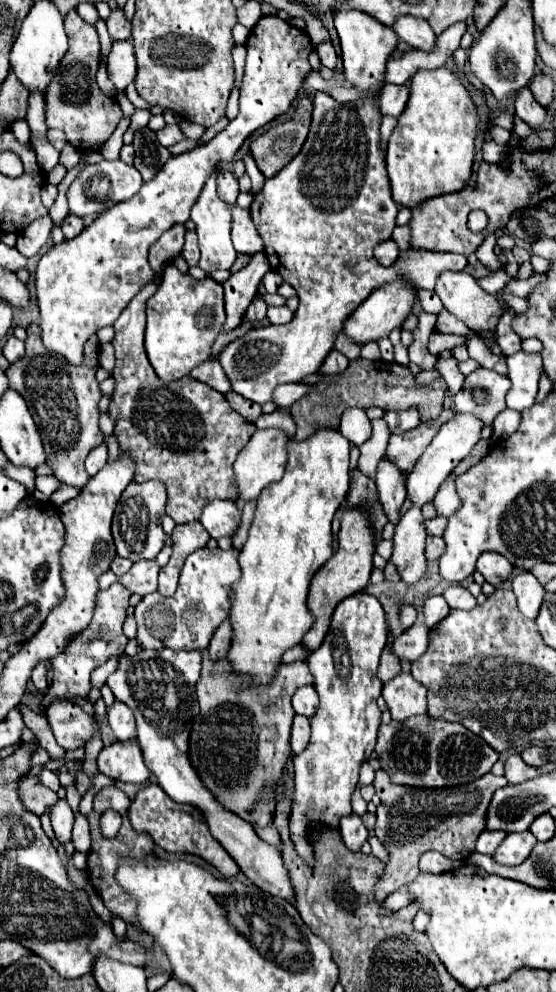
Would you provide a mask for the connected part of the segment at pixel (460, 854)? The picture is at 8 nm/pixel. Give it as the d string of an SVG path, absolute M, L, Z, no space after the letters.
M380 769L376 771L374 787L380 797L378 819L376 819L376 837L390 851L390 861L386 865L384 877L376 885L376 899L382 901L402 885L410 883L418 875L418 859L422 853L436 849L448 859L464 861L474 851L478 835L486 829L484 813L488 811L492 793L500 787L508 785L506 777L496 777L486 773L484 777L456 787L444 789L416 789L394 785L390 777Z

